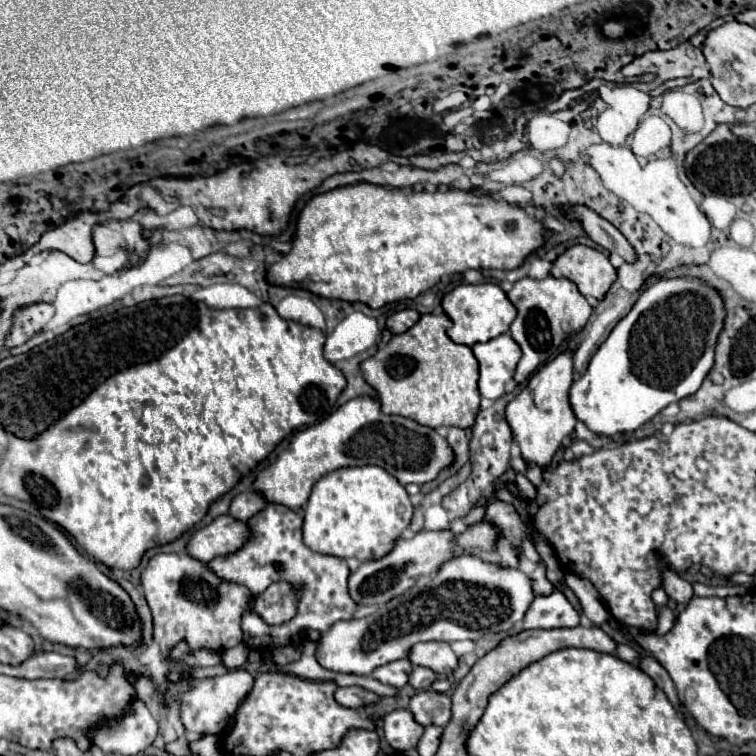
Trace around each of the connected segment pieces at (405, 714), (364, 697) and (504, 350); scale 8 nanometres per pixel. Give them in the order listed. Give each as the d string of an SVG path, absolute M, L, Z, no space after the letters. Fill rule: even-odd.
M396 709L384 717L384 739L394 751L414 749L424 727L418 725L408 709Z
M338 687L334 693L336 703L340 703L342 707L350 707L350 709L360 709L364 705L376 703L378 695L372 691L364 691L360 687Z
M498 335L486 343L472 347L474 357L478 359L478 389L486 399L498 399L504 395L504 385L512 381L516 363L522 355L518 343L508 335Z

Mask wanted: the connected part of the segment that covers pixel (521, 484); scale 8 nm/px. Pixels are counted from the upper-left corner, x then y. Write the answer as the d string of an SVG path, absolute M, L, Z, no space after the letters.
M517 473L515 483L518 487L518 496L525 500L533 499L536 496L536 488L528 481L525 475Z

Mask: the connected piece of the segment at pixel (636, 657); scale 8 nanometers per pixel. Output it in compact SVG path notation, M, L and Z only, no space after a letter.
M618 643L615 653L622 660L639 667L641 655L637 653L631 646L627 644Z

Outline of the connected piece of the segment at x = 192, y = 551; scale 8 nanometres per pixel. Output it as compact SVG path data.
M220 515L210 525L192 533L186 553L202 563L208 563L218 555L230 555L238 551L248 539L250 535L246 523L234 521L230 515Z

